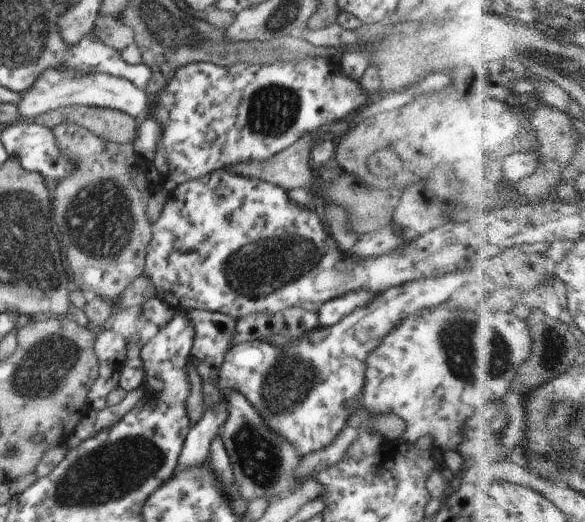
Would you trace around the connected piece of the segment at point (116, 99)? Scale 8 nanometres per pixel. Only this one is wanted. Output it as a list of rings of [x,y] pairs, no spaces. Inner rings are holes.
[[[54,67],[47,68],[43,73],[39,74],[39,77],[33,82],[32,86],[28,88],[28,93],[23,94],[23,100],[16,104],[21,112],[21,118],[19,121],[29,120],[34,121],[35,117],[39,114],[47,113],[51,109],[59,109],[68,105],[86,105],[89,107],[98,107],[101,109],[117,110],[126,114],[129,114],[133,119],[142,120],[150,112],[150,102],[148,102],[147,93],[143,89],[136,88],[132,81],[121,79],[112,75],[104,73],[88,73],[83,75],[77,71],[71,71],[70,69],[62,69],[59,71]]]

